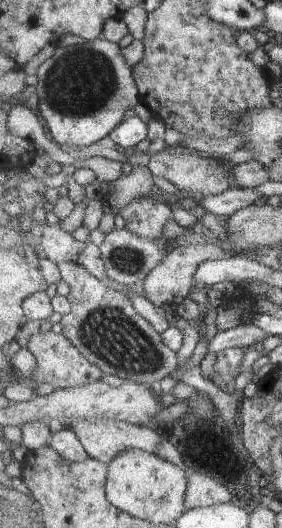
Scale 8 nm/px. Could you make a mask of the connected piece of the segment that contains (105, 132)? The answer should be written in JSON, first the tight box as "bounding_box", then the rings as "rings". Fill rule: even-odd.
{"bounding_box":[36,37,141,150],"rings":[[[100,37],[84,44],[56,47],[53,56],[39,66],[36,74],[39,80],[36,85],[39,110],[46,121],[51,138],[58,145],[74,146],[82,150],[97,144],[115,130],[116,126],[122,124],[128,111],[140,103],[141,96],[133,76],[133,68],[128,66],[120,48],[119,44]]]}

